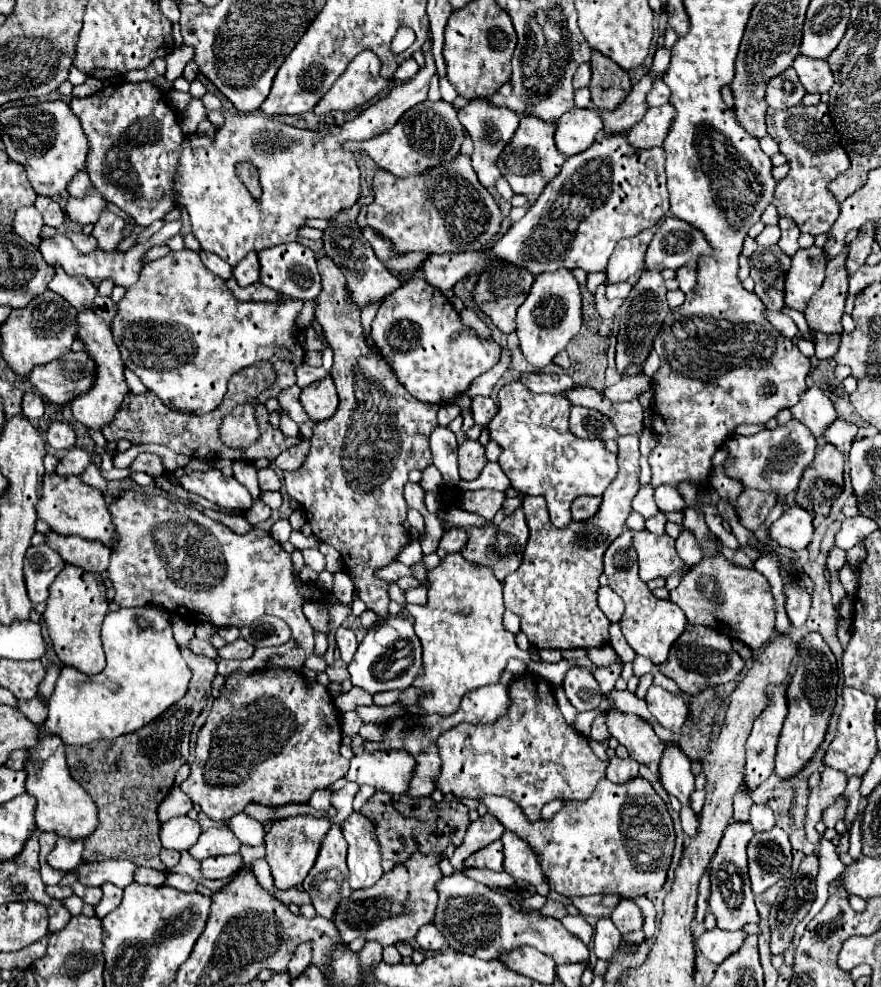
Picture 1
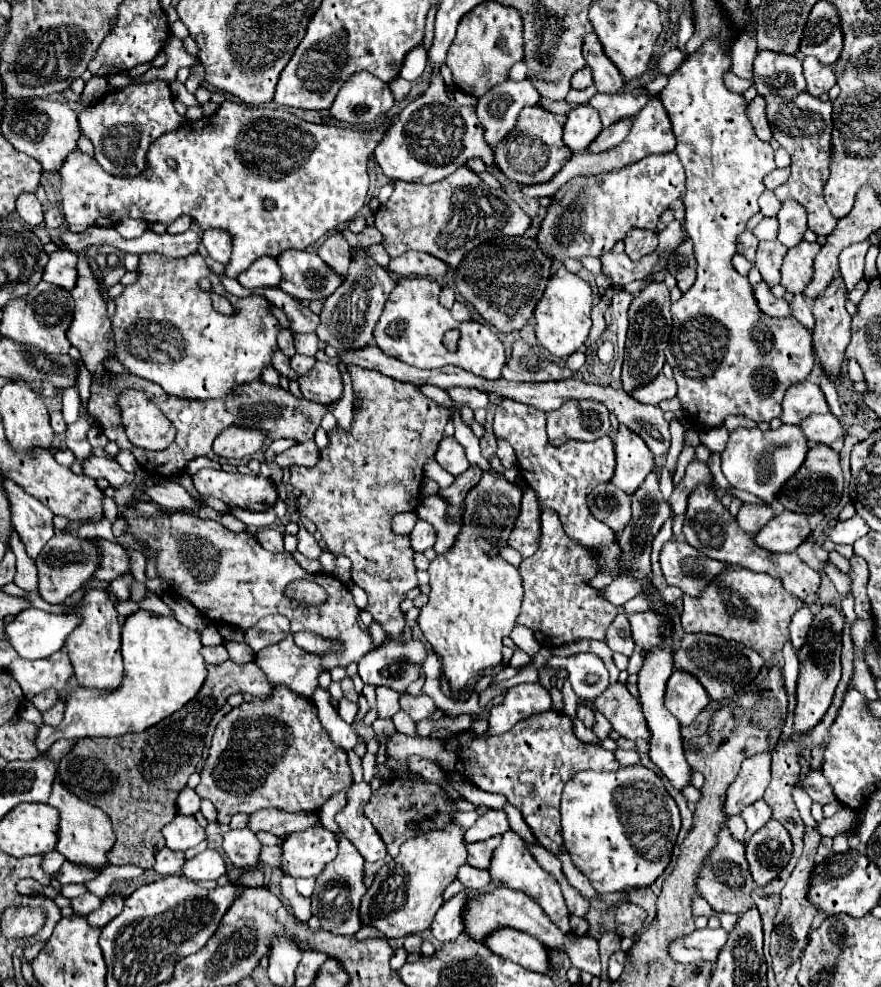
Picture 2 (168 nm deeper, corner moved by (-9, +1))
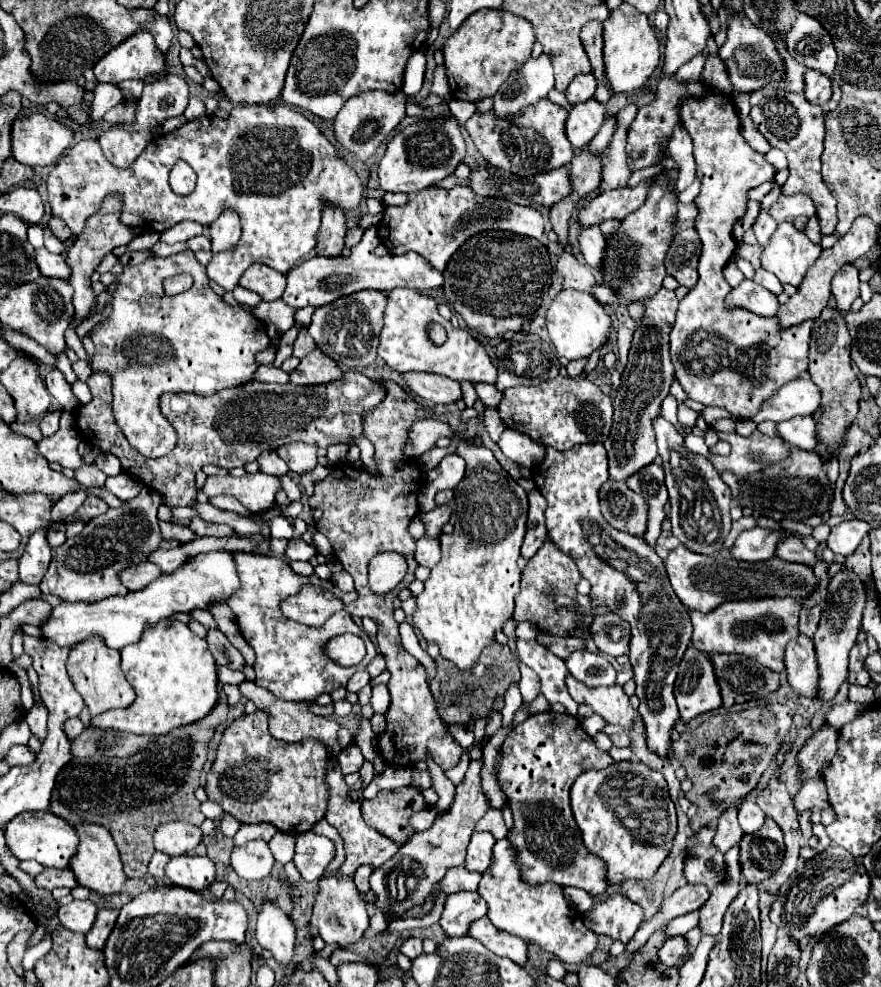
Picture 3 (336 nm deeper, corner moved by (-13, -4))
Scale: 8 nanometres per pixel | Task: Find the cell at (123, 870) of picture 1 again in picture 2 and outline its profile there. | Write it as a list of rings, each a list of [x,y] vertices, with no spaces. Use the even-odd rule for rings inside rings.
[[[68,861],[60,867],[60,871],[54,875],[62,885],[66,883],[86,883],[90,879],[94,879],[98,875],[98,871],[92,871],[88,867],[80,867],[80,865],[72,865]]]

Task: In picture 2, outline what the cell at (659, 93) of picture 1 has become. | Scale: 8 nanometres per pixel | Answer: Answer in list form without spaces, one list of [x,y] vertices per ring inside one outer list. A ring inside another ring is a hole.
[[[634,89],[630,93],[618,93],[618,95],[608,95],[608,93],[596,93],[590,99],[590,105],[600,113],[600,121],[604,127],[610,127],[612,123],[618,123],[620,119],[628,119],[636,115],[650,99],[644,89]]]

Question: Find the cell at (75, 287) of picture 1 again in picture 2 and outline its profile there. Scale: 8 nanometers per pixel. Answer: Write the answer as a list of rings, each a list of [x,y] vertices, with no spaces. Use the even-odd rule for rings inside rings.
[[[66,249],[48,253],[48,267],[44,269],[42,279],[72,291],[76,285],[76,253]]]

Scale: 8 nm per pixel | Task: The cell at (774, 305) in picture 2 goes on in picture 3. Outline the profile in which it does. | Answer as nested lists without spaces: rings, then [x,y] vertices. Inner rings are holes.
[[[744,280],[732,290],[732,294],[728,296],[728,306],[740,306],[758,316],[776,316],[780,308],[776,294],[768,292],[752,280]]]

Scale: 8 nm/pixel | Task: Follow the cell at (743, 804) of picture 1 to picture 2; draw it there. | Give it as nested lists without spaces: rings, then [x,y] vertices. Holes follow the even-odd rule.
[[[734,815],[734,817],[730,817],[728,821],[726,821],[726,825],[728,825],[728,829],[730,829],[730,833],[732,833],[732,837],[736,839],[736,841],[746,841],[746,825],[744,825],[744,821],[742,821],[742,817],[740,815]]]

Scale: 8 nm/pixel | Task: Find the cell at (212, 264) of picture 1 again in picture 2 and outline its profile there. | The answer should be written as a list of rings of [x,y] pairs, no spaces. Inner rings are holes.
[[[208,229],[202,235],[202,243],[208,249],[208,255],[212,259],[216,259],[218,263],[226,265],[232,253],[232,237],[228,235],[228,231],[222,229]]]

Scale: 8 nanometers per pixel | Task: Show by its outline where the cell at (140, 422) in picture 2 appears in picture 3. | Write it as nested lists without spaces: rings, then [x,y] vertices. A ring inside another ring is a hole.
[[[178,252],[168,258],[150,256],[146,262],[136,266],[126,266],[118,278],[118,286],[112,298],[112,314],[102,322],[94,332],[92,340],[96,352],[92,356],[92,370],[108,372],[112,376],[112,394],[114,394],[114,418],[122,428],[128,442],[146,458],[160,458],[176,446],[176,430],[170,426],[166,416],[160,412],[160,396],[168,390],[172,382],[194,382],[194,394],[212,396],[220,390],[240,386],[252,380],[258,362],[254,356],[270,348],[270,338],[266,334],[264,322],[250,316],[240,306],[230,306],[218,296],[208,282],[206,268],[196,260],[194,252]],[[190,274],[194,284],[190,290],[178,296],[166,296],[162,282],[166,276]]]

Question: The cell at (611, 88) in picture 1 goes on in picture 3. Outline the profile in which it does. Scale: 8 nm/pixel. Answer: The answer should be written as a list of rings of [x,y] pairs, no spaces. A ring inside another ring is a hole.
[[[592,22],[586,24],[580,32],[584,50],[590,58],[592,64],[592,74],[596,76],[598,82],[606,84],[606,74],[604,74],[604,62],[602,62],[602,24],[600,22]]]

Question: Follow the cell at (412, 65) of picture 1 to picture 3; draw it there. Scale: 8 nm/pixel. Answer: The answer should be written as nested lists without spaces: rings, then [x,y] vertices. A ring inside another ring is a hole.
[[[420,48],[410,56],[410,60],[406,64],[404,84],[402,84],[402,92],[406,96],[414,96],[422,88],[424,72],[426,72],[426,52],[424,52],[424,48]]]

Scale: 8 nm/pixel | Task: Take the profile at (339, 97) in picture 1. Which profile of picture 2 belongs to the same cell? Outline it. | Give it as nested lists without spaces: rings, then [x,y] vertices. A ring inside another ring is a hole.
[[[360,71],[340,87],[330,113],[334,119],[348,125],[376,123],[394,107],[394,97],[388,83]]]

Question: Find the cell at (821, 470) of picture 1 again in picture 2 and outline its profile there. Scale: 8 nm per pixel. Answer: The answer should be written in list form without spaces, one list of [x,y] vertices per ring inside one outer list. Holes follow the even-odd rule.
[[[812,445],[808,449],[808,455],[806,455],[800,471],[796,471],[796,475],[792,475],[792,479],[788,479],[788,483],[784,483],[784,491],[780,491],[780,495],[776,495],[776,501],[784,509],[794,511],[794,513],[830,515],[832,509],[836,507],[840,495],[842,495],[840,455],[826,445]]]

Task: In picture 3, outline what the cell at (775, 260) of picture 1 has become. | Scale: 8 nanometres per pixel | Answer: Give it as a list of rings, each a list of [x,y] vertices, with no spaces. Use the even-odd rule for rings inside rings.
[[[762,210],[760,216],[758,216],[758,220],[756,220],[756,224],[752,226],[752,230],[754,230],[754,234],[756,234],[760,246],[768,246],[772,234],[776,232],[776,226],[778,226],[778,224],[772,220],[772,216]]]

